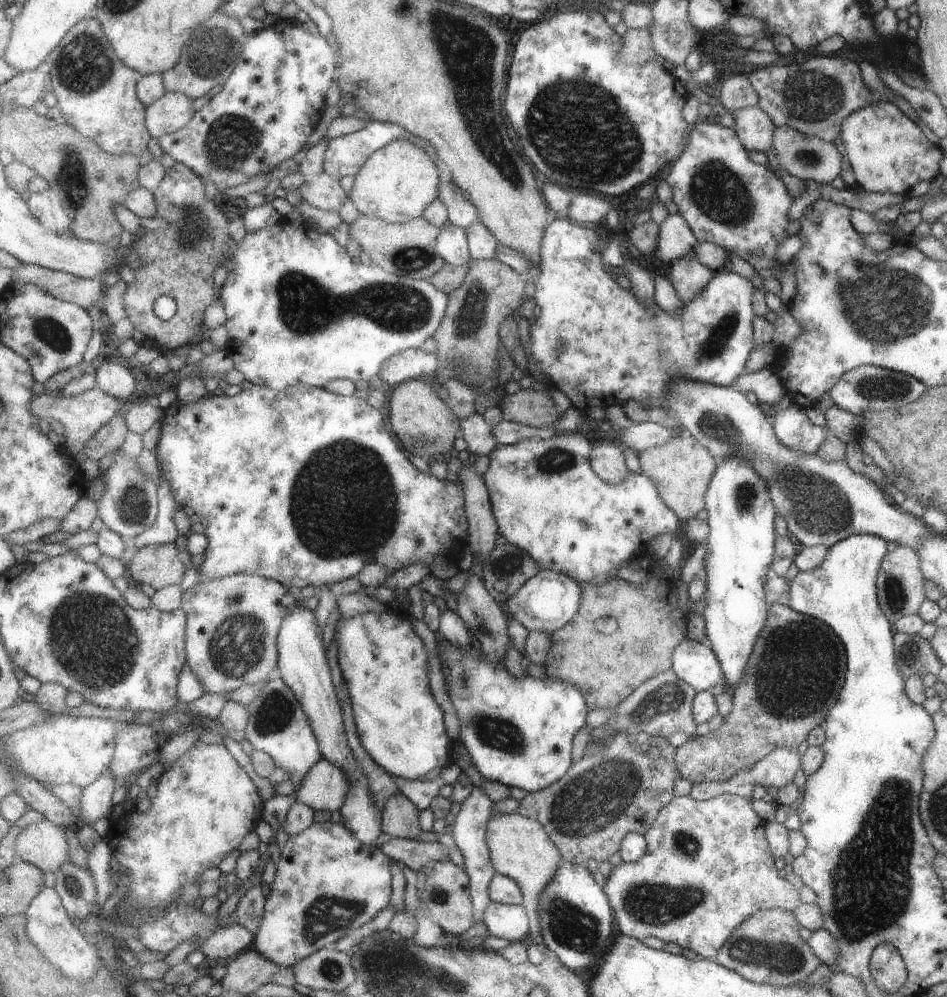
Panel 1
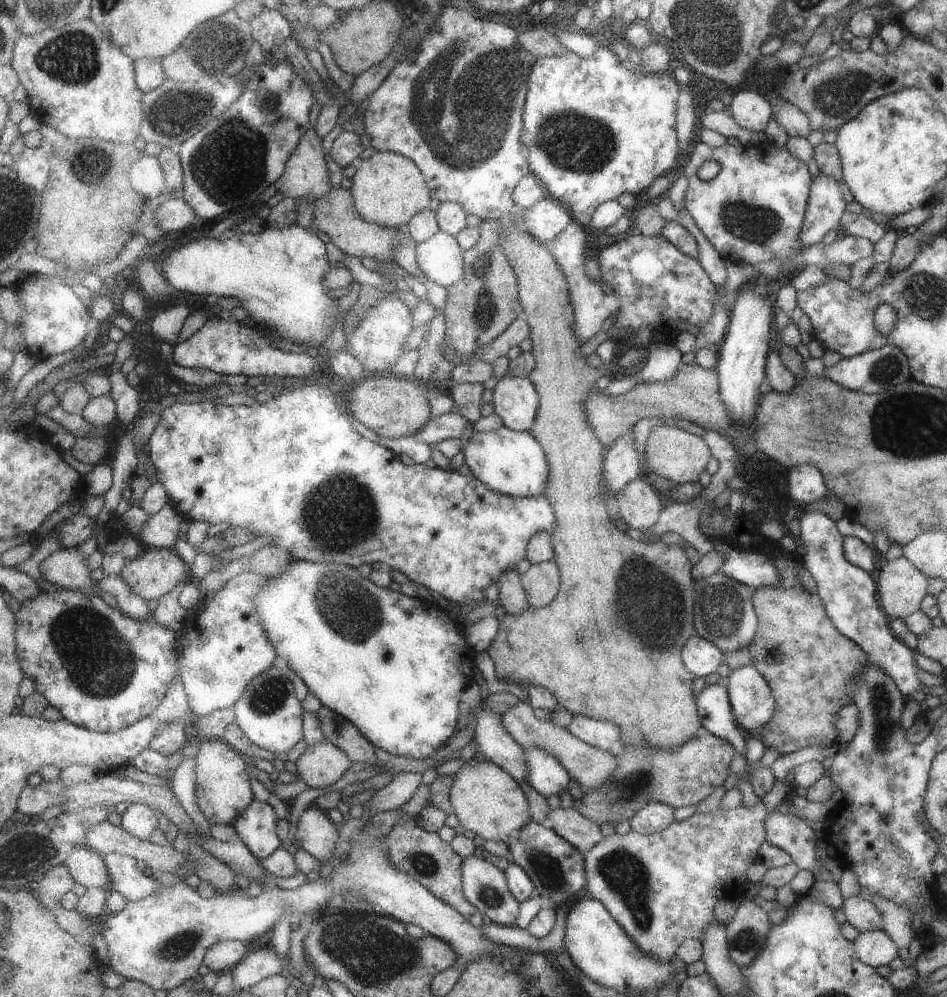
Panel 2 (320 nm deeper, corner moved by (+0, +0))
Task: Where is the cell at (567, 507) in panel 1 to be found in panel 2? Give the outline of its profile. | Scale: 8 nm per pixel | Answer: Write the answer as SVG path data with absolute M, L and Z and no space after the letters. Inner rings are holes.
M503 426L489 432L475 431L468 439L460 459L489 490L513 498L547 496L545 486L549 482L549 458L543 444L529 431L513 431Z

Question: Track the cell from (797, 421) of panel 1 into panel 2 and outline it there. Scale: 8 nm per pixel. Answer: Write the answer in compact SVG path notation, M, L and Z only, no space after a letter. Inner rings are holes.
M795 464L786 475L789 497L804 504L811 504L827 494L821 474L811 464Z

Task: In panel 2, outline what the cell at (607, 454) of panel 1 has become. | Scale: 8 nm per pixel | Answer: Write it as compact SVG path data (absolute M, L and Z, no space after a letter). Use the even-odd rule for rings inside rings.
M641 475L616 495L619 513L631 529L645 531L657 521L662 510L658 495Z

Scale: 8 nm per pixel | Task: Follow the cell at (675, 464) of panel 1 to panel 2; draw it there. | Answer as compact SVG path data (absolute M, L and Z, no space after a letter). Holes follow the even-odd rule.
M655 426L647 436L643 456L647 464L646 471L657 474L672 485L681 485L698 481L700 473L706 468L710 453L704 439L699 436L673 426Z

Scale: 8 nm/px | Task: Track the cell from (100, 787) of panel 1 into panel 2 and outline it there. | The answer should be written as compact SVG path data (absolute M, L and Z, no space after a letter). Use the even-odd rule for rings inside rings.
M107 852L103 854L103 860L111 876L111 884L108 887L110 892L116 892L128 901L135 901L157 890L157 881L143 874L137 858L129 854Z

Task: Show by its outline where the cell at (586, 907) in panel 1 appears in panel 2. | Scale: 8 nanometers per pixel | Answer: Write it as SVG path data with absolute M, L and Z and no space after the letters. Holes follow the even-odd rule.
M531 821L525 828L509 836L509 846L513 863L519 864L535 884L535 894L541 894L553 902L553 906L562 906L566 914L582 899L587 888L585 853L574 848L561 838L555 830L545 823Z

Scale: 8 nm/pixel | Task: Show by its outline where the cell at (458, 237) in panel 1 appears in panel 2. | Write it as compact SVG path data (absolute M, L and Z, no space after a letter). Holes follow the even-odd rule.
M442 231L434 238L419 243L416 246L416 261L421 272L425 274L430 282L436 283L446 290L457 282L460 282L461 278L464 278L464 269L466 268L464 266L465 254L466 252L461 248L461 244L458 242L456 236L446 234Z

